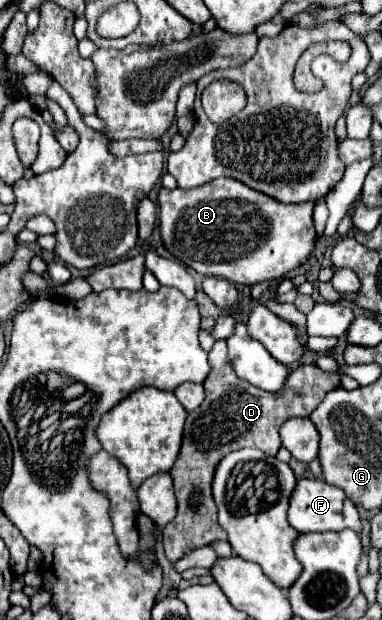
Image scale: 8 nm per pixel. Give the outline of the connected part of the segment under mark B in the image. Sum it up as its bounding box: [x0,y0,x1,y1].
[157,178,315,286]

